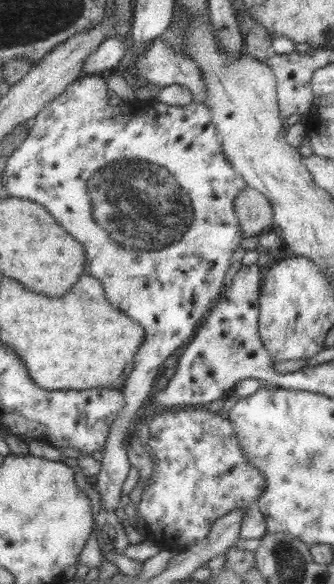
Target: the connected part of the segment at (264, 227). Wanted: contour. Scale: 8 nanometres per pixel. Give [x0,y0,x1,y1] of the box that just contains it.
[233,184,272,238]

